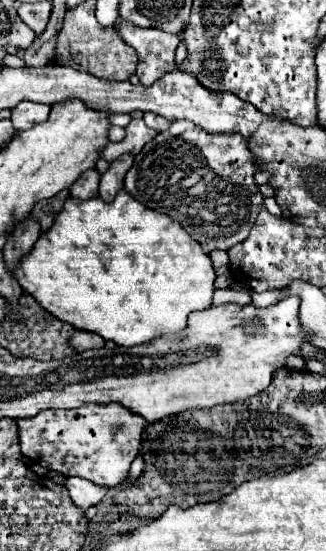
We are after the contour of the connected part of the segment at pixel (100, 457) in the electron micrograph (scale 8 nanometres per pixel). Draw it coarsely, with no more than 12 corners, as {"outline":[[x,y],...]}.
{"outline":[[121,404],[17,420],[21,452],[103,488],[149,422]]}

